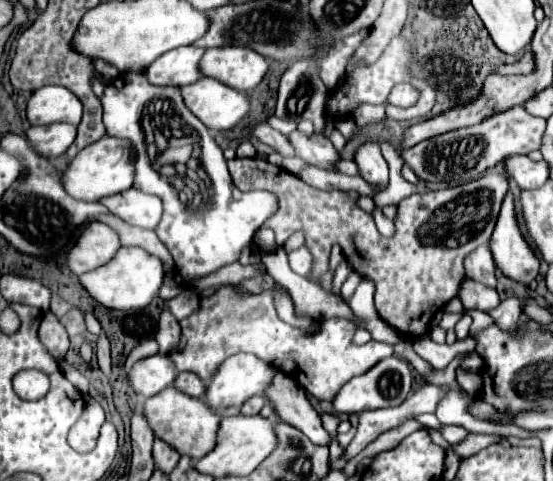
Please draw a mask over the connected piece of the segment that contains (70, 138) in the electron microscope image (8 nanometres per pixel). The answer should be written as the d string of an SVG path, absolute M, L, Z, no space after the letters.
M53 123L45 127L29 127L27 139L33 149L43 153L43 157L55 159L63 155L77 137L77 127L71 123Z

